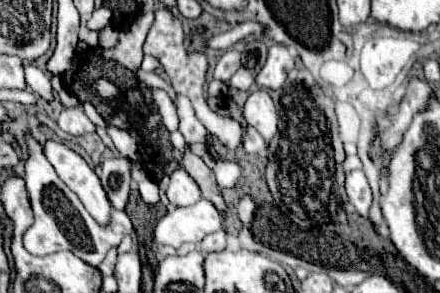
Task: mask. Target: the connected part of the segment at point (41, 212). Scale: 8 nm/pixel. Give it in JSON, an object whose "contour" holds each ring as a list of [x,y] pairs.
{"contour":[[[25,130],[25,144],[29,152],[25,160],[25,182],[27,182],[27,192],[31,198],[33,212],[35,212],[35,224],[23,236],[25,248],[37,256],[53,254],[59,250],[71,250],[87,264],[99,266],[101,260],[107,256],[107,252],[115,248],[123,240],[123,236],[133,232],[129,216],[125,212],[113,210],[111,222],[107,226],[99,226],[91,218],[91,214],[87,214],[77,194],[65,182],[61,182],[61,178],[55,174],[53,166],[47,162],[43,154],[43,144],[29,130]]]}

